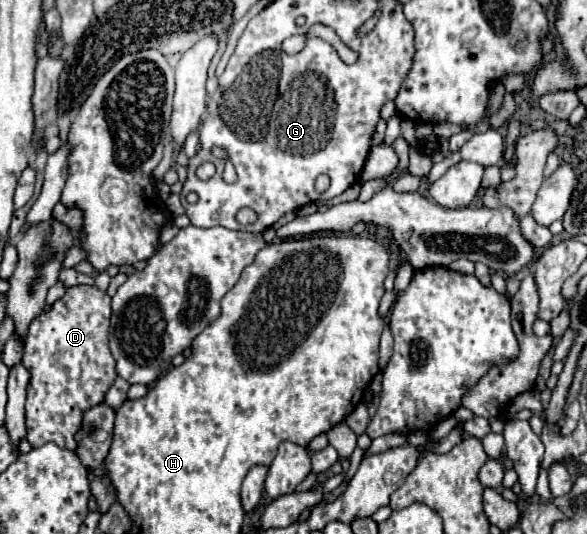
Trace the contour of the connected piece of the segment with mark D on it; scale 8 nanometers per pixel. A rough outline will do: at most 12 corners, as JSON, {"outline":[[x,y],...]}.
{"outline":[[72,286],[32,320],[26,440],[76,450],[116,380],[110,296]]}

